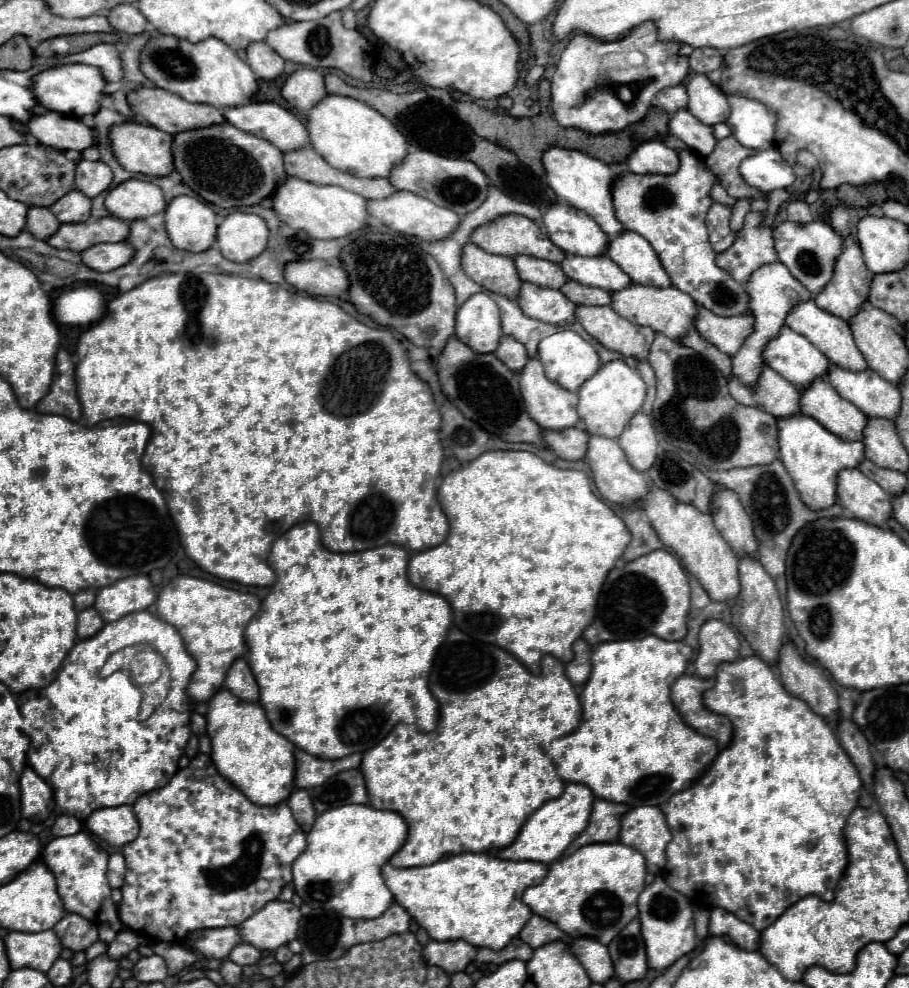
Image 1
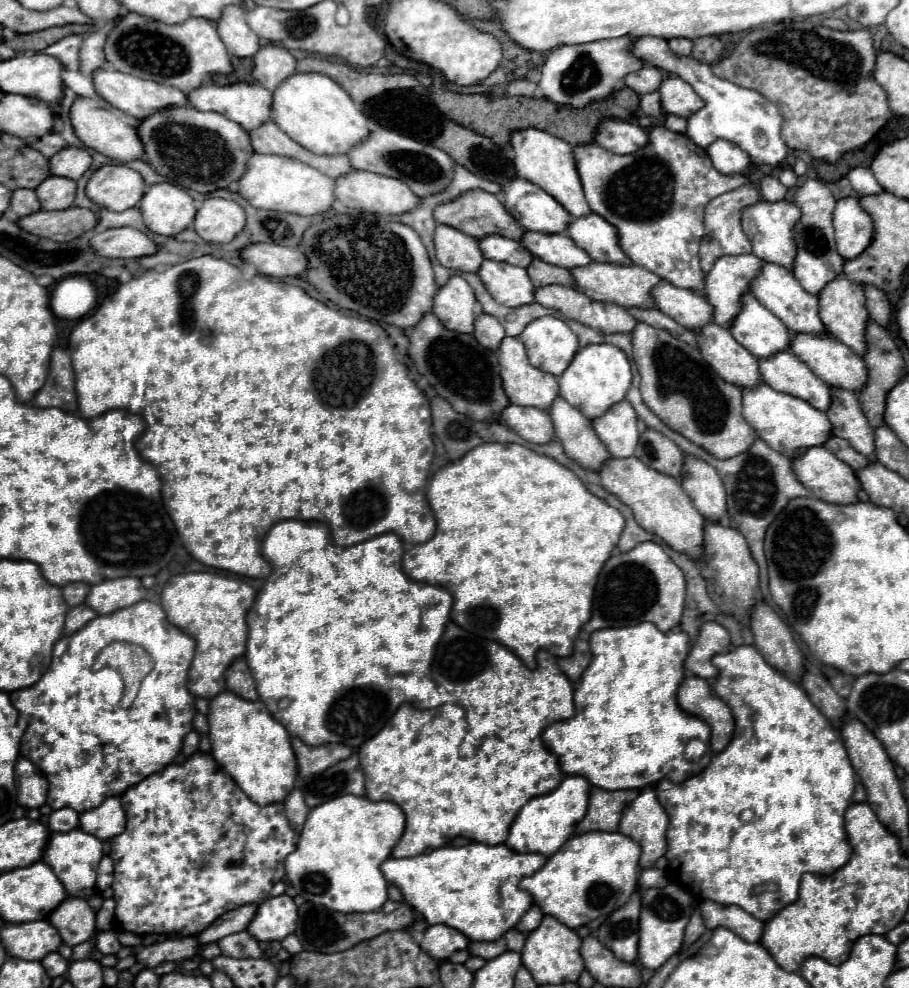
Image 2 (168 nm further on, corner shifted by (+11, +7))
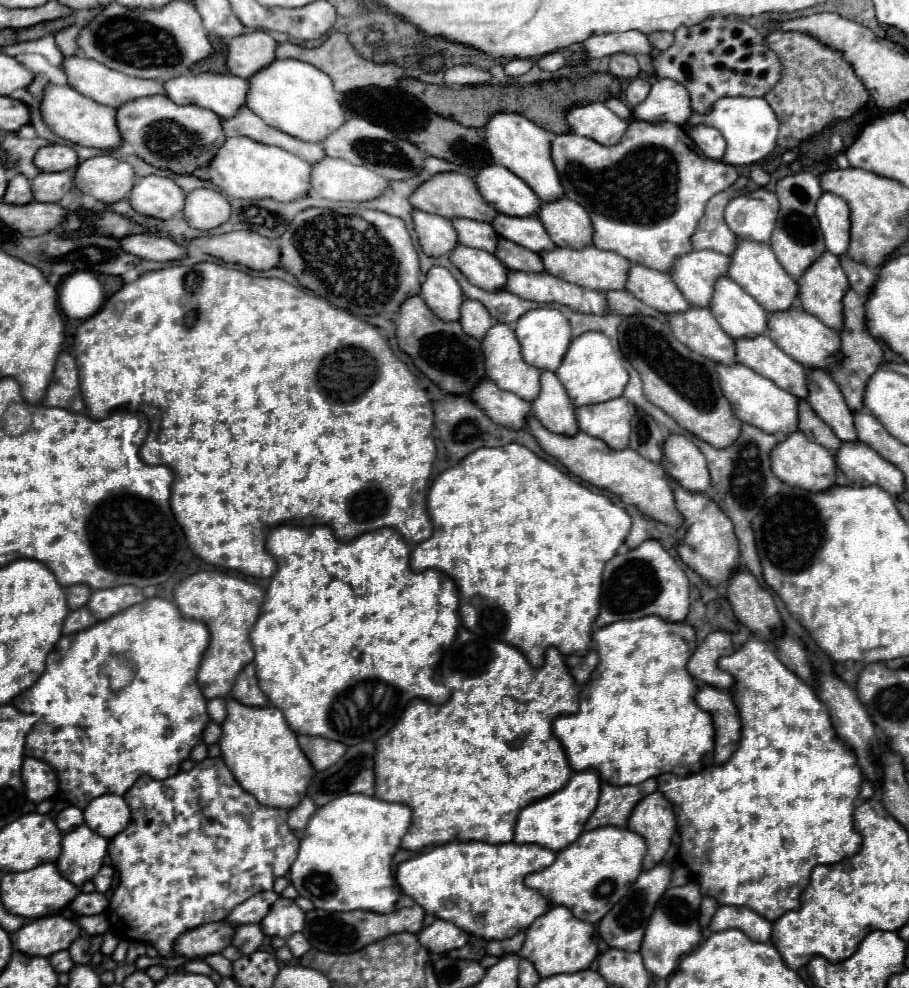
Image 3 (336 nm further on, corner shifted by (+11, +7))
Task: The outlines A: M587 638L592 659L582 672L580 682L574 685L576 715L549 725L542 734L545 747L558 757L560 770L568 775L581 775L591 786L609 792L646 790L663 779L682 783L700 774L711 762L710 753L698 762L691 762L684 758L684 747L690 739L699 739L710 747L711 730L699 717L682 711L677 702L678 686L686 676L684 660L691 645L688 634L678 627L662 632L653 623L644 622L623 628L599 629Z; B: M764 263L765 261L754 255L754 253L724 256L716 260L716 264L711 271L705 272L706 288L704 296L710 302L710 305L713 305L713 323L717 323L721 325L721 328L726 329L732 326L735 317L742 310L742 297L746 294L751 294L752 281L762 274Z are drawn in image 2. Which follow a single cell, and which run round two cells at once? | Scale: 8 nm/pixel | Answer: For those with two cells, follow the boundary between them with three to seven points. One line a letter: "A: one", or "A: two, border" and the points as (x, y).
A: one
B: one

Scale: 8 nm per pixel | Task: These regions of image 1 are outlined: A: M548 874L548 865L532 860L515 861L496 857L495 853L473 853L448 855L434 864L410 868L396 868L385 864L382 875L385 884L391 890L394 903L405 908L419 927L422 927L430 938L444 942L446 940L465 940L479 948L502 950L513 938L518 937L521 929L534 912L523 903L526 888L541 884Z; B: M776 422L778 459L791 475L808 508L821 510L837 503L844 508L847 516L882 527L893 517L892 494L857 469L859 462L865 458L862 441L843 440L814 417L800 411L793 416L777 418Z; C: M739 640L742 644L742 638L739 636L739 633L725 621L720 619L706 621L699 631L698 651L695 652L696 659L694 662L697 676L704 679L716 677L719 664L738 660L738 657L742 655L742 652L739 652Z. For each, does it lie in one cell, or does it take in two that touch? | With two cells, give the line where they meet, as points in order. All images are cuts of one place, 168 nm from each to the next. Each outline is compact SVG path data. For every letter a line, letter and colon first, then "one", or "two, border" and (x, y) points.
A: one
B: two, border (856, 468), (845, 467), (836, 474), (836, 502)
C: one

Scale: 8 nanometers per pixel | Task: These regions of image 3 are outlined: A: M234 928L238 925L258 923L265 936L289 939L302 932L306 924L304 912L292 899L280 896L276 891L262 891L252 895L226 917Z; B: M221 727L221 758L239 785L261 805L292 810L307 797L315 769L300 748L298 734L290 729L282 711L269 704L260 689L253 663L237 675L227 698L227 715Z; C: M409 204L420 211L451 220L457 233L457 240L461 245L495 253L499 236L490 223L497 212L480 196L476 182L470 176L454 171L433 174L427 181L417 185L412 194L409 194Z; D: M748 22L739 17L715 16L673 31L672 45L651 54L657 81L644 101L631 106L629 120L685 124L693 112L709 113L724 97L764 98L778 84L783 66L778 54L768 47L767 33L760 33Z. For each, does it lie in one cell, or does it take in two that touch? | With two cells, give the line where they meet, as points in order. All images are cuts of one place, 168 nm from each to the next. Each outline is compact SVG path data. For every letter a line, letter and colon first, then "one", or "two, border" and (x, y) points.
A: two, border (280, 896), (268, 909), (260, 923)
B: two, border (229, 698), (235, 698), (243, 704), (252, 706), (265, 706), (268, 704)
C: two, border (450, 219), (454, 216), (463, 216), (489, 223)
D: two, border (657, 79), (666, 77), (679, 82), (688, 93), (692, 112)

